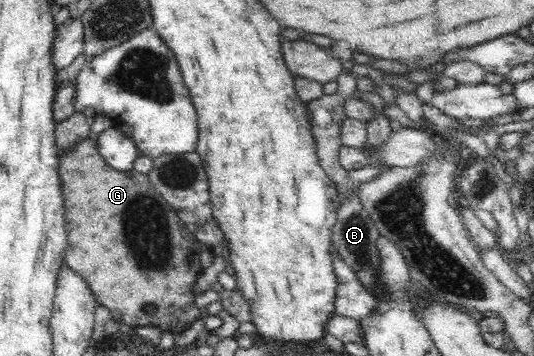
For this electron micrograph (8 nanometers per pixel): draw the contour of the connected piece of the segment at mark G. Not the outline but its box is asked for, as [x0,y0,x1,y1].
[58,133,204,334]

